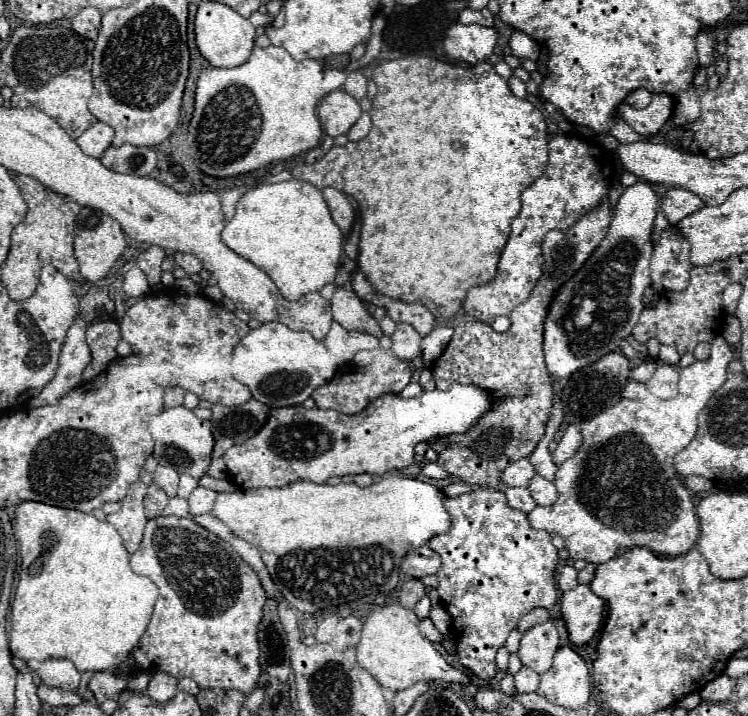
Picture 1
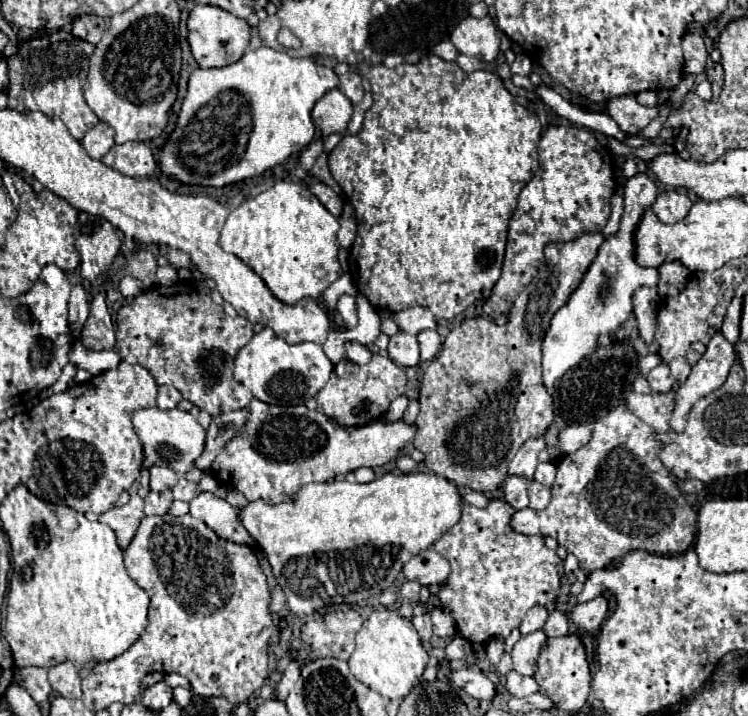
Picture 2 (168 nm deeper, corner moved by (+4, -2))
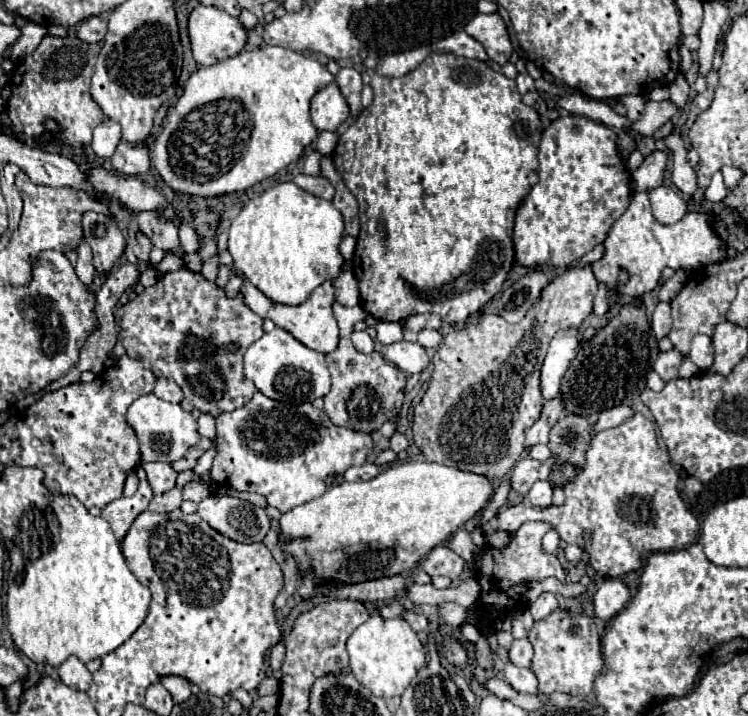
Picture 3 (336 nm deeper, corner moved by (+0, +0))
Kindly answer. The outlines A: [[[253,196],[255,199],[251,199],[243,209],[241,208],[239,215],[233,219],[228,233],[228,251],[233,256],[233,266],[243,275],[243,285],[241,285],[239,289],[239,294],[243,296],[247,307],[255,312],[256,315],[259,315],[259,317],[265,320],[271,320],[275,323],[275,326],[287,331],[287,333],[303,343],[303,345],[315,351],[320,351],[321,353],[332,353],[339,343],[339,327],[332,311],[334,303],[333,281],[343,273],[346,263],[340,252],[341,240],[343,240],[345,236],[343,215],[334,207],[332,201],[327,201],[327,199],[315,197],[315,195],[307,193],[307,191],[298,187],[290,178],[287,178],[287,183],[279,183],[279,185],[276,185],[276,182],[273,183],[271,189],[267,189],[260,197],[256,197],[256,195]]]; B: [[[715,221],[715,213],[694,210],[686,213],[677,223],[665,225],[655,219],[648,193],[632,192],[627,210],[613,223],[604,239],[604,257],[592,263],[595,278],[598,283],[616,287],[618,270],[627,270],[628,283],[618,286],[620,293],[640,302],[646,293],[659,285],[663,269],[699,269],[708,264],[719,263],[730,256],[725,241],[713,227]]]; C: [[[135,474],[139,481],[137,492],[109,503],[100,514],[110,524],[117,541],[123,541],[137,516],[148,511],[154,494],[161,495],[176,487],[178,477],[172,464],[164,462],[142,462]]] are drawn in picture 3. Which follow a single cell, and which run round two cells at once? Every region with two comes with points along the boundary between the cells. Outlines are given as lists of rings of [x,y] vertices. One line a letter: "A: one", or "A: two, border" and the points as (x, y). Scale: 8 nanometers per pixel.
A: two, border (243, 276), (272, 300), (289, 305), (303, 302), (323, 281), (327, 279), (332, 281)
B: one
C: two, border (141, 464), (148, 484), (154, 493)

